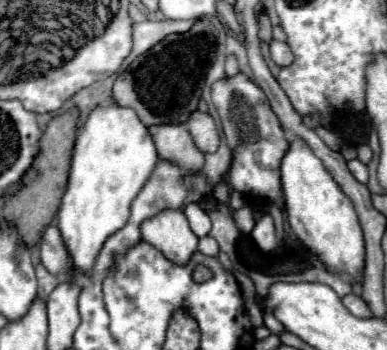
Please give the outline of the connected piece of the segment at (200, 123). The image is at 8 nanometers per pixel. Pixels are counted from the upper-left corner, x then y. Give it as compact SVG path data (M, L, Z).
M194 111L190 115L190 119L186 121L186 129L194 139L194 145L202 151L202 153L214 153L220 145L220 137L214 125L214 119L208 113L200 113Z

